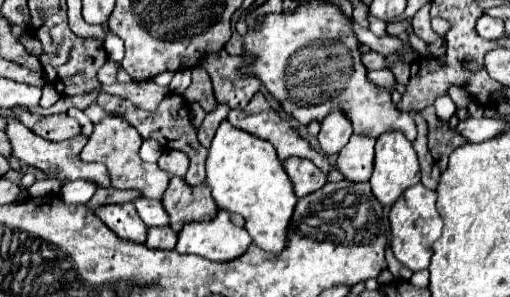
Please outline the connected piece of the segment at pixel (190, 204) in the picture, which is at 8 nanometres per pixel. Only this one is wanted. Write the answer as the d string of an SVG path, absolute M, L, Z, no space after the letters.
M184 178L170 180L166 196L162 196L162 206L174 232L178 232L178 228L182 228L182 224L188 220L210 220L218 210L206 184L188 186Z

